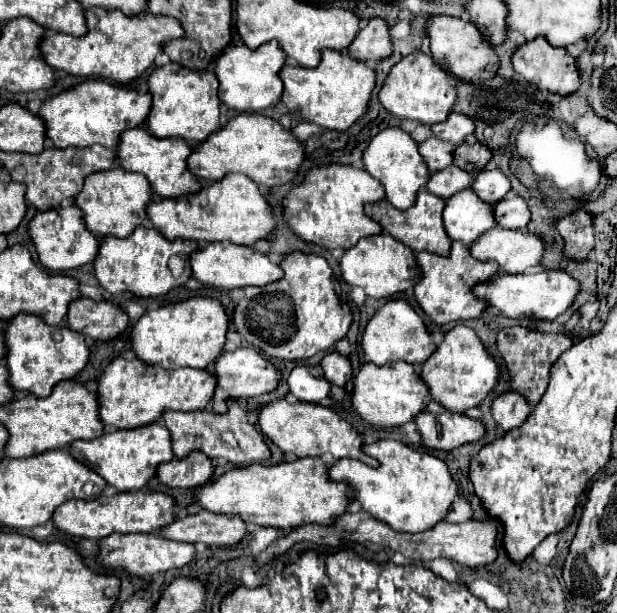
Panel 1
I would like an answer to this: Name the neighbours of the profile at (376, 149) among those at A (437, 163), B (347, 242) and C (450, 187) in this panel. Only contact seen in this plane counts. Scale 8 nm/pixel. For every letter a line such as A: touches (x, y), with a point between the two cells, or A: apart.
A: touches (423, 158)
B: touches (376, 180)
C: touches (427, 180)

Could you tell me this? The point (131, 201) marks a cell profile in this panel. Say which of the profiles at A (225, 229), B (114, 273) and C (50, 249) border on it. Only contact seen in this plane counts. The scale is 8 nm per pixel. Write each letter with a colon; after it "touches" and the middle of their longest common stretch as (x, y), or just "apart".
A: touches (146, 210)
B: touches (128, 233)
C: touches (85, 222)

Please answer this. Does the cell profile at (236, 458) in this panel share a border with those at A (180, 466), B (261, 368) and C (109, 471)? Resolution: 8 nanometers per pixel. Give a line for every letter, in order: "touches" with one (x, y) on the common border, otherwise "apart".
A: touches (199, 451)
B: touches (226, 404)
C: touches (171, 436)

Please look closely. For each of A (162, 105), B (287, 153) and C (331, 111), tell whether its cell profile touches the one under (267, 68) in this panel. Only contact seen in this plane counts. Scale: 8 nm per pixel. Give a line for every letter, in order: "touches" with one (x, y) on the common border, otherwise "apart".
A: touches (218, 85)
B: touches (253, 112)
C: touches (282, 82)

